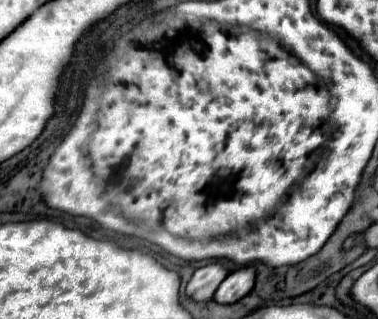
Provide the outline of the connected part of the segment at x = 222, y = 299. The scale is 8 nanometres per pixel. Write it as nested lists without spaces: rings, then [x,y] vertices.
[[[242,267],[236,269],[234,273],[230,273],[222,285],[216,289],[214,299],[218,303],[236,303],[238,299],[242,299],[244,295],[248,295],[254,287],[254,279],[256,279],[256,269],[254,267]]]

